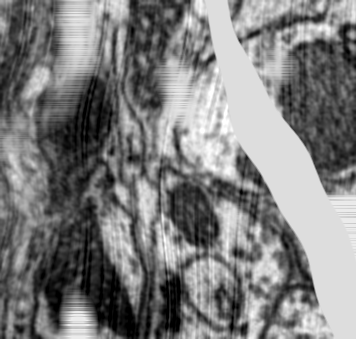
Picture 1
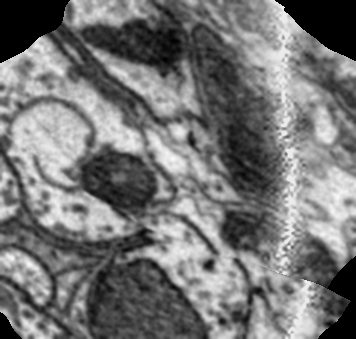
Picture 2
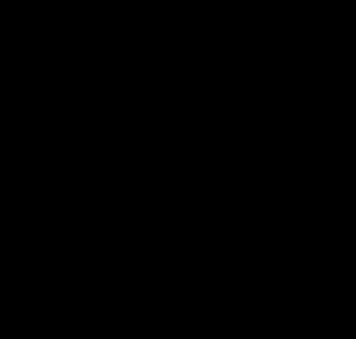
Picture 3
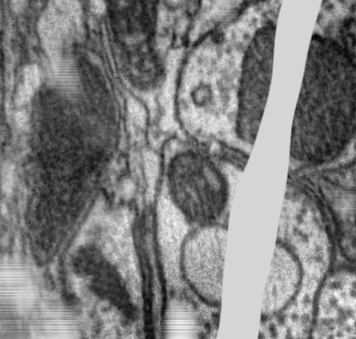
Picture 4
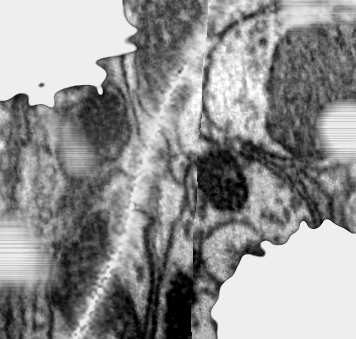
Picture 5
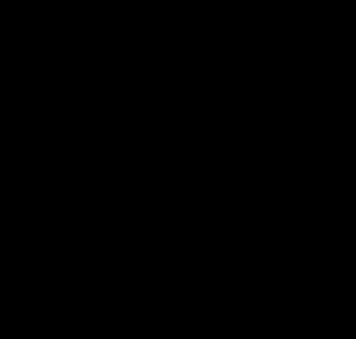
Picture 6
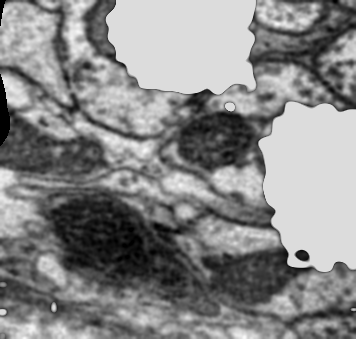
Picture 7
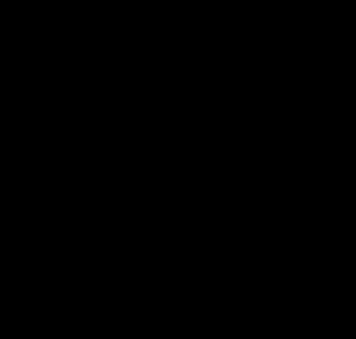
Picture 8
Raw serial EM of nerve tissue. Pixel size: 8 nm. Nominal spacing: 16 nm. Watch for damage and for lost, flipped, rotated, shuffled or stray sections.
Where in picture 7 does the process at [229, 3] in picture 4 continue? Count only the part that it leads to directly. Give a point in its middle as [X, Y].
[25, 37]

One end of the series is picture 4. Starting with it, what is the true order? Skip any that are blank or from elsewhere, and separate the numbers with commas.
4, 2, 7, 1, 5

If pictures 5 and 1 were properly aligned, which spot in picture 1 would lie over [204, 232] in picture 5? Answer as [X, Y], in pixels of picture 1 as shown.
[185, 263]

